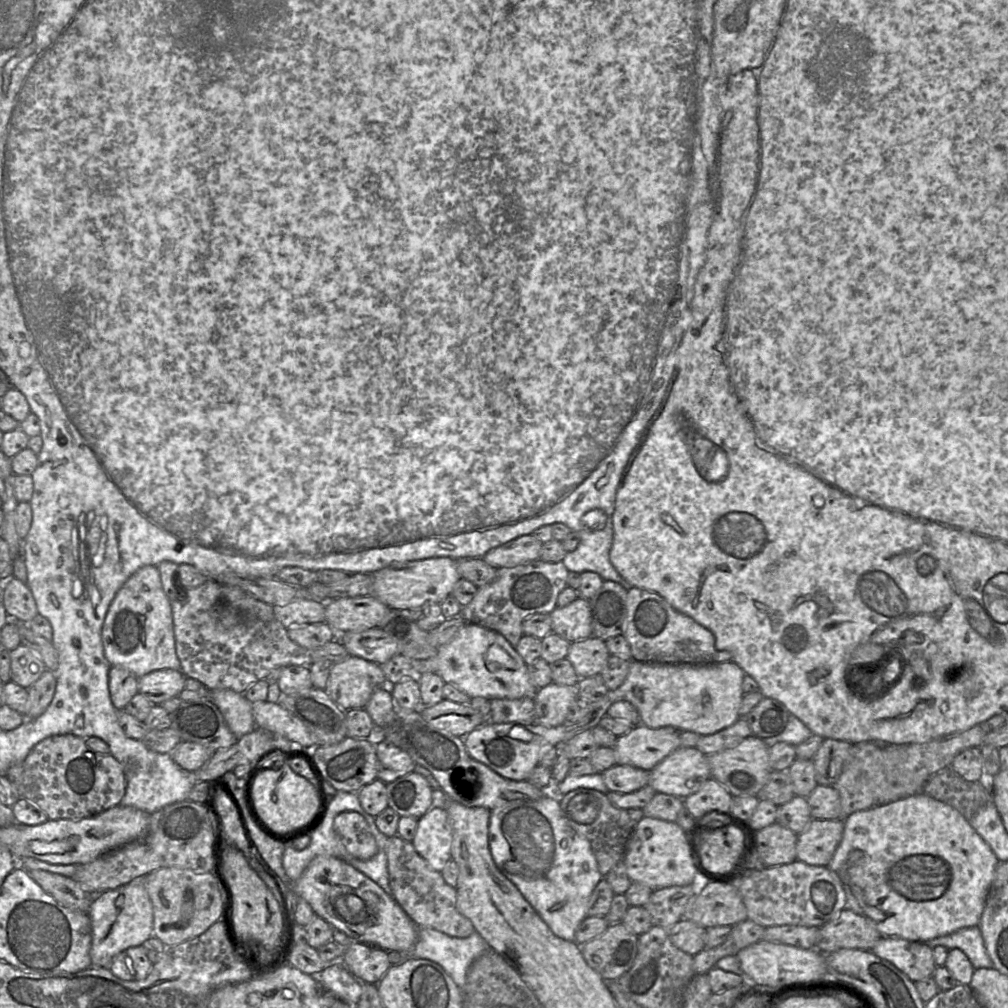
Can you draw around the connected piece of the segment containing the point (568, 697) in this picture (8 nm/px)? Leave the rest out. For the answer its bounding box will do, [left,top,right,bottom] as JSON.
[534,683,578,727]

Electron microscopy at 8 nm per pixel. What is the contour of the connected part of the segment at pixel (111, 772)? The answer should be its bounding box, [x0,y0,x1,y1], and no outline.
[17,734,126,820]

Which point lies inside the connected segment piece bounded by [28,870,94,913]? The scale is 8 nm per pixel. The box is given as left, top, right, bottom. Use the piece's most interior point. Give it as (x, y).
(68, 892)

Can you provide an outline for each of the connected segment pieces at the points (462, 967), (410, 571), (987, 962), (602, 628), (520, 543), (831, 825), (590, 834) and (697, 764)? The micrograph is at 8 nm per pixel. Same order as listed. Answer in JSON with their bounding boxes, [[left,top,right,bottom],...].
[[408,927,492,990],[367,557,461,610],[925,925,993,969],[589,580,627,641],[482,534,543,569],[797,819,843,866],[559,788,644,876],[649,747,711,800]]

